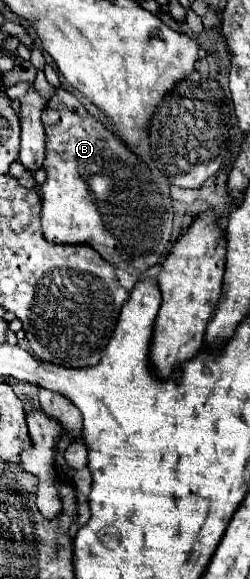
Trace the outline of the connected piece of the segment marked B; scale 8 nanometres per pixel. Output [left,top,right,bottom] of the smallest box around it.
[42,98,174,276]

